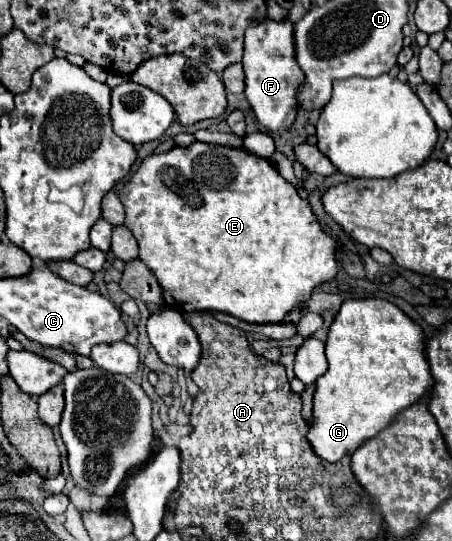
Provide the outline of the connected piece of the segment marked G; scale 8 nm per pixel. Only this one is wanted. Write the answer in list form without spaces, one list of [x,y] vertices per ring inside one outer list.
[[[356,298],[342,304],[328,332],[326,360],[328,372],[316,380],[312,422],[308,424],[306,438],[314,454],[330,464],[340,462],[344,456],[352,456],[358,446],[388,428],[402,410],[416,404],[434,386],[430,364],[424,354],[422,326],[384,298]]]

